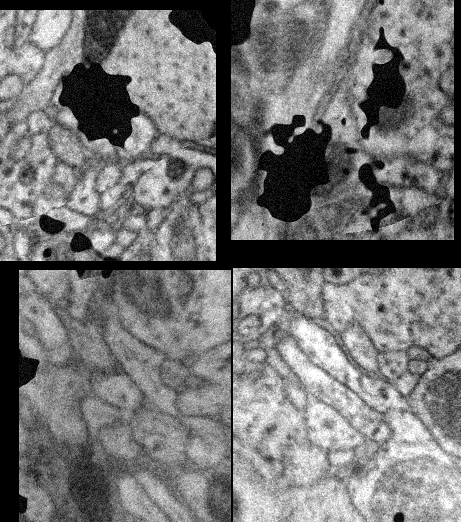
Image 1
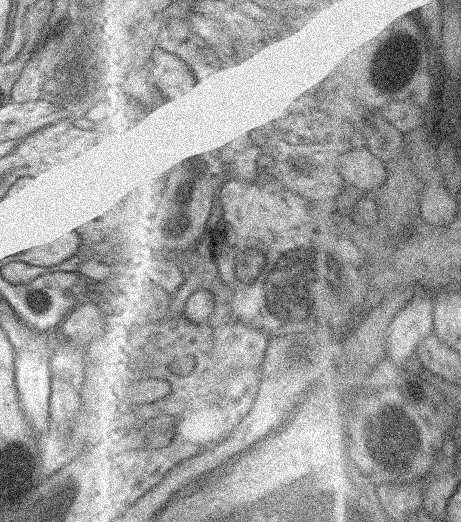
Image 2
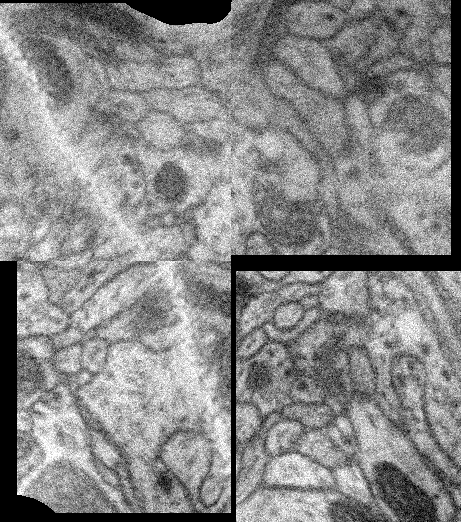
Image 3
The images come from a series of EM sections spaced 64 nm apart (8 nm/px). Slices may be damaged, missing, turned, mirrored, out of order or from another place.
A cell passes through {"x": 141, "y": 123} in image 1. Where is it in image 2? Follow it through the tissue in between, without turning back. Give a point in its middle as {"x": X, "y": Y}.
{"x": 34, "y": 379}

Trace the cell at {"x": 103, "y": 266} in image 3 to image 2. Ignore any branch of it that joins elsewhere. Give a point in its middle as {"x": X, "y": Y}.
{"x": 241, "y": 154}

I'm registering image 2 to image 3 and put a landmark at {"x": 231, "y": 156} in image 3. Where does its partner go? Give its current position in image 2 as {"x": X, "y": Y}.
{"x": 331, "y": 234}

